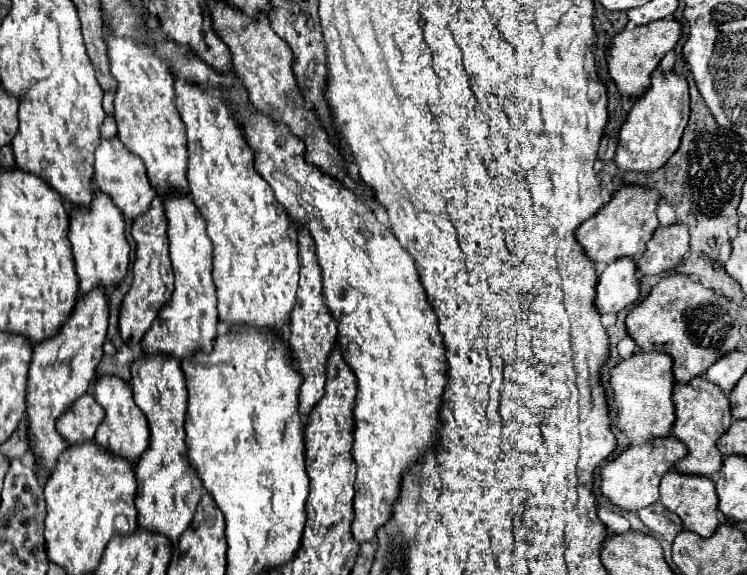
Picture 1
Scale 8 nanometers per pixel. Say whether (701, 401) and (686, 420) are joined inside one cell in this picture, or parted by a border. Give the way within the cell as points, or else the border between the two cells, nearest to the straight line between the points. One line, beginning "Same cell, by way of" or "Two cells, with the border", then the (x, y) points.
Same cell, by way of (690, 407)

